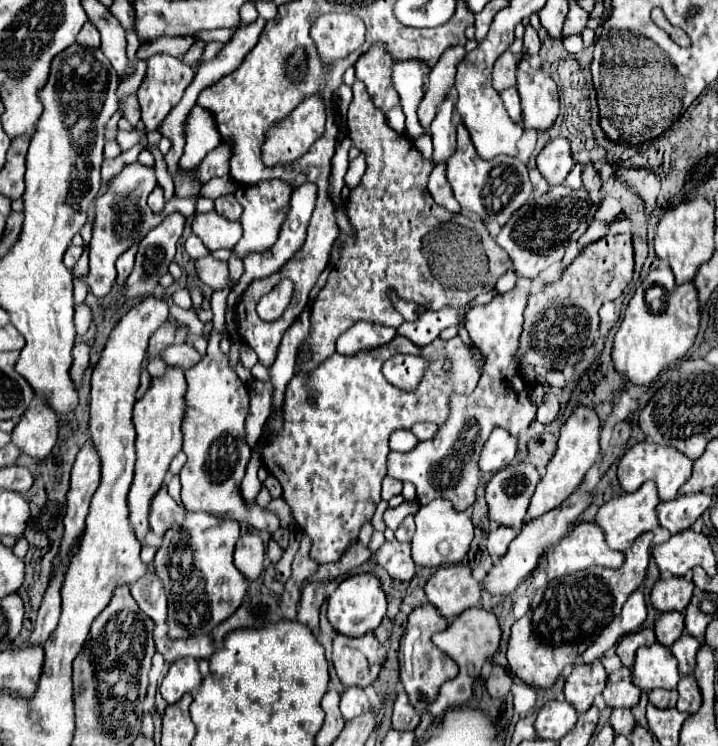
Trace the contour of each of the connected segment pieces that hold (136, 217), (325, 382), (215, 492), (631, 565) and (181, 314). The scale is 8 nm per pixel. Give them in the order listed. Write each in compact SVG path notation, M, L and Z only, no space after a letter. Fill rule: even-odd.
M139 162L127 164L117 176L113 176L103 194L95 200L95 220L93 220L93 240L89 246L89 276L87 284L95 296L107 296L115 284L115 262L117 258L129 250L133 244L141 242L141 238L155 228L167 212L153 214L147 206L147 196L157 186L155 170L143 166Z
M395 336L389 344L379 346L375 350L363 352L359 356L341 356L333 354L327 362L323 362L311 376L297 376L285 390L283 406L275 412L281 416L281 428L273 432L263 432L263 440L259 438L255 444L255 452L261 456L261 462L267 470L281 482L283 498L291 506L295 522L303 528L303 532L313 540L311 558L319 564L337 562L345 548L357 542L359 530L365 522L371 520L375 506L381 502L381 480L387 476L387 454L389 454L389 436L391 432L405 428L409 430L415 422L435 422L443 424L447 418L447 394L451 392L471 392L485 364L485 356L475 360L473 356L475 344L465 346L465 342L455 336L451 340L437 338L425 348L411 344L403 336ZM395 354L415 354L431 360L431 368L427 368L427 376L421 380L415 392L399 392L399 388L387 384L381 374L381 366L389 356ZM443 358L451 358L455 366L449 372L443 370ZM307 396L315 396L315 404L307 404Z
M231 284L223 290L213 290L213 330L207 346L207 354L201 362L185 372L187 378L187 416L183 422L183 452L187 456L181 468L181 500L191 512L209 512L213 516L231 516L245 522L259 532L275 532L279 518L261 506L247 504L241 498L241 480L245 476L251 448L245 440L245 418L249 416L249 390L229 366L229 356L221 352L219 340L225 332L225 310Z
M645 532L625 552L625 562L619 570L591 566L583 572L551 580L545 590L537 592L527 616L511 626L511 638L507 648L509 668L525 684L533 688L551 688L569 664L579 662L579 648L587 648L599 632L619 616L627 596L643 584L649 566L653 532Z
M165 298L165 300L167 300L167 304L169 304L169 314L171 314L171 318L175 318L183 328L187 328L187 332L203 332L203 322L197 318L195 312L179 308L171 298Z

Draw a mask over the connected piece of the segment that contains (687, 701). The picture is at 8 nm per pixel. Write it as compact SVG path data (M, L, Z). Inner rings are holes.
M687 674L679 680L679 700L677 700L677 710L679 712L689 712L695 714L701 708L701 690L693 674Z

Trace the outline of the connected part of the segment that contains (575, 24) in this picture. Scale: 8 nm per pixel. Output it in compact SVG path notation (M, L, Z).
M575 2L569 4L569 14L565 18L565 24L563 24L563 36L571 36L571 34L579 34L585 24L587 24L587 12L583 8L579 8Z

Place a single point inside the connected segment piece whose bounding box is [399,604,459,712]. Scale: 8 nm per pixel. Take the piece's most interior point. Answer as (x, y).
(423, 668)

